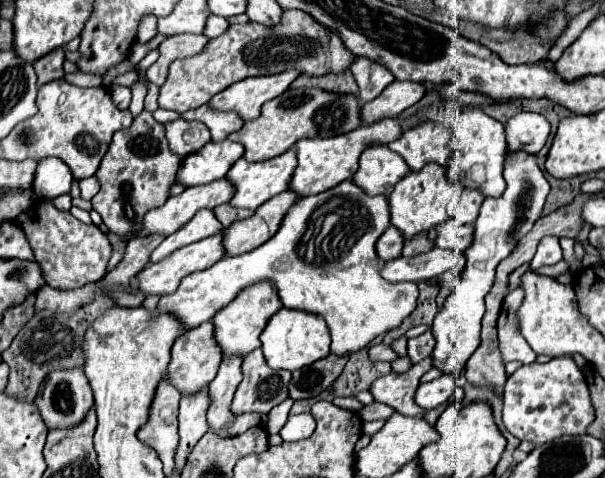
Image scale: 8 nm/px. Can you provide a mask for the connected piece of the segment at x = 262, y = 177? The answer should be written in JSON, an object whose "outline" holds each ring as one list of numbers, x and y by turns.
{"outline":[[294,147,288,149,286,153,282,153,280,157,274,157,274,159,268,159,268,161,262,161,262,163,248,163,244,159,238,159,226,179,234,185,234,197,230,199,230,205,234,207,240,207,240,209,258,209,262,203,266,203,270,197,282,193,284,189,288,189,288,181,292,177,292,171,296,167,296,153,294,153]]}

